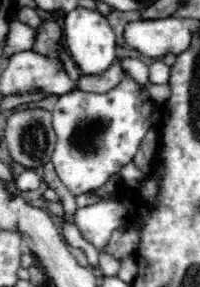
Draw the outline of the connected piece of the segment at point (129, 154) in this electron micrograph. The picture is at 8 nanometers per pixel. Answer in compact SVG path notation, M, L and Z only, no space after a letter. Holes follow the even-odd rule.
M123 72L121 82L105 94L73 90L61 96L53 108L53 128L57 134L57 146L53 152L53 166L61 182L69 188L71 194L79 196L103 186L113 174L117 174L125 164L129 164L151 128L151 98L145 86L137 84L127 72ZM95 122L103 124L101 132L93 136L91 144L75 142L75 134L85 128L85 124Z

